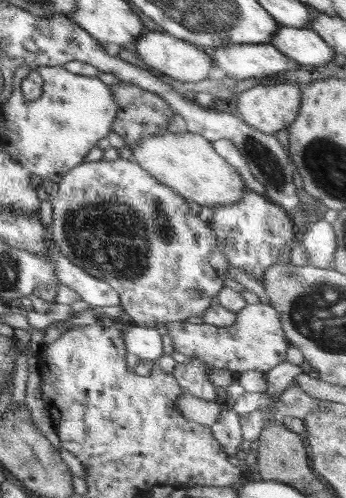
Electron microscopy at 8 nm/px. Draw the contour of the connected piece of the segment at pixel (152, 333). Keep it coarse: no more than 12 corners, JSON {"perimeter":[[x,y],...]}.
{"perimeter":[[134,324],[122,332],[126,350],[141,361],[163,355],[155,327]]}

